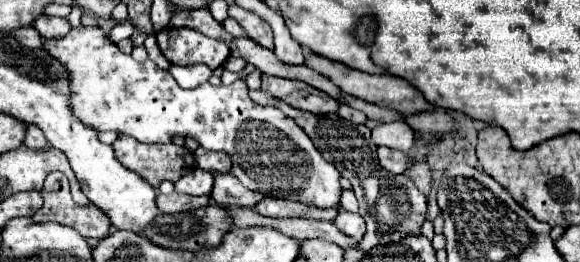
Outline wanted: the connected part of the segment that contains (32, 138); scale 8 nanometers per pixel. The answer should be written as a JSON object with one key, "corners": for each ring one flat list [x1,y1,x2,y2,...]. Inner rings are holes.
{"corners":[[27,124,27,134,25,134,25,144,29,148,45,148,49,146,49,142,45,140,41,128,37,128,35,124]]}

